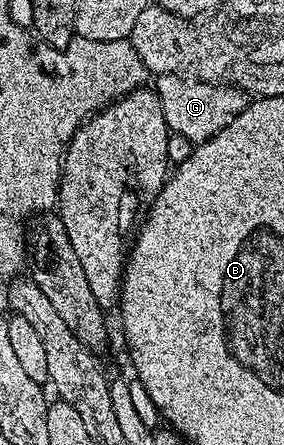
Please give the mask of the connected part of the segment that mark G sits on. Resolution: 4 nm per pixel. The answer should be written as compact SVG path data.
M181 74L157 75L156 93L160 104L164 108L164 120L168 124L171 134L188 136L195 144L207 142L216 132L228 128L240 112L248 105L248 95L244 90L235 86L224 86L213 82L199 82Z

